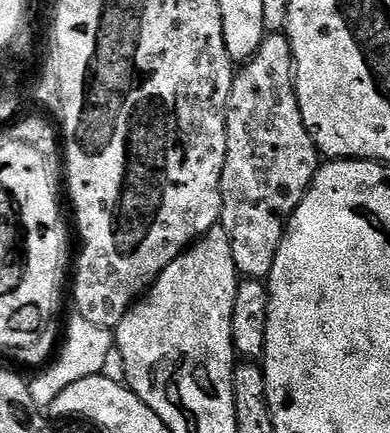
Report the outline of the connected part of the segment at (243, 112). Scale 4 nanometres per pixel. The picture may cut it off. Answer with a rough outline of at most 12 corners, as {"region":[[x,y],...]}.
{"region":[[282,31],[236,71],[221,227],[266,281],[319,173]]}

